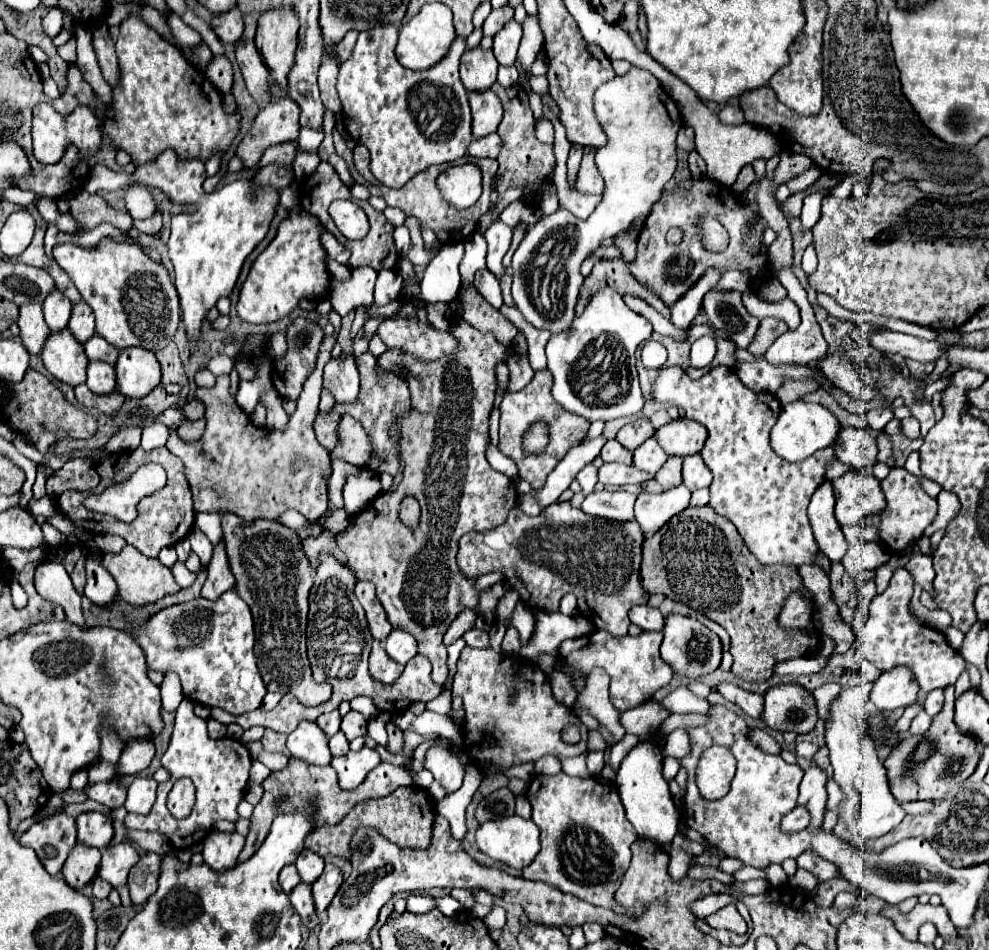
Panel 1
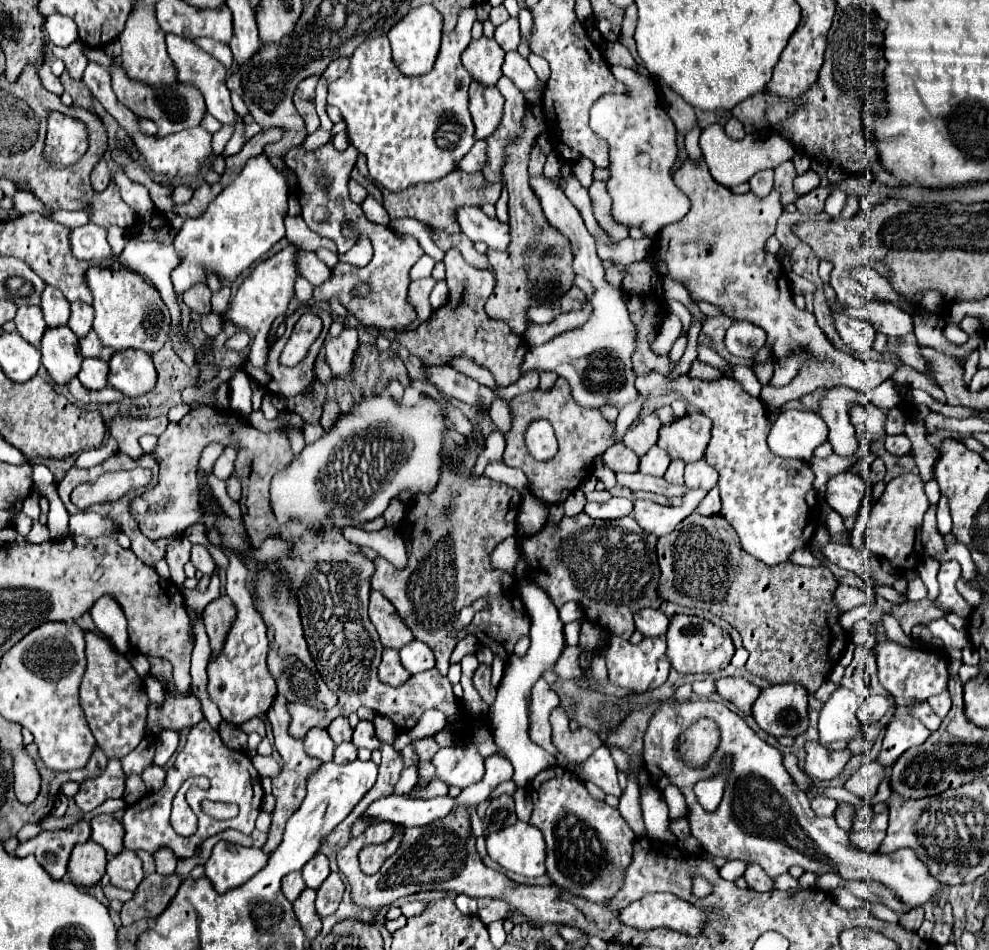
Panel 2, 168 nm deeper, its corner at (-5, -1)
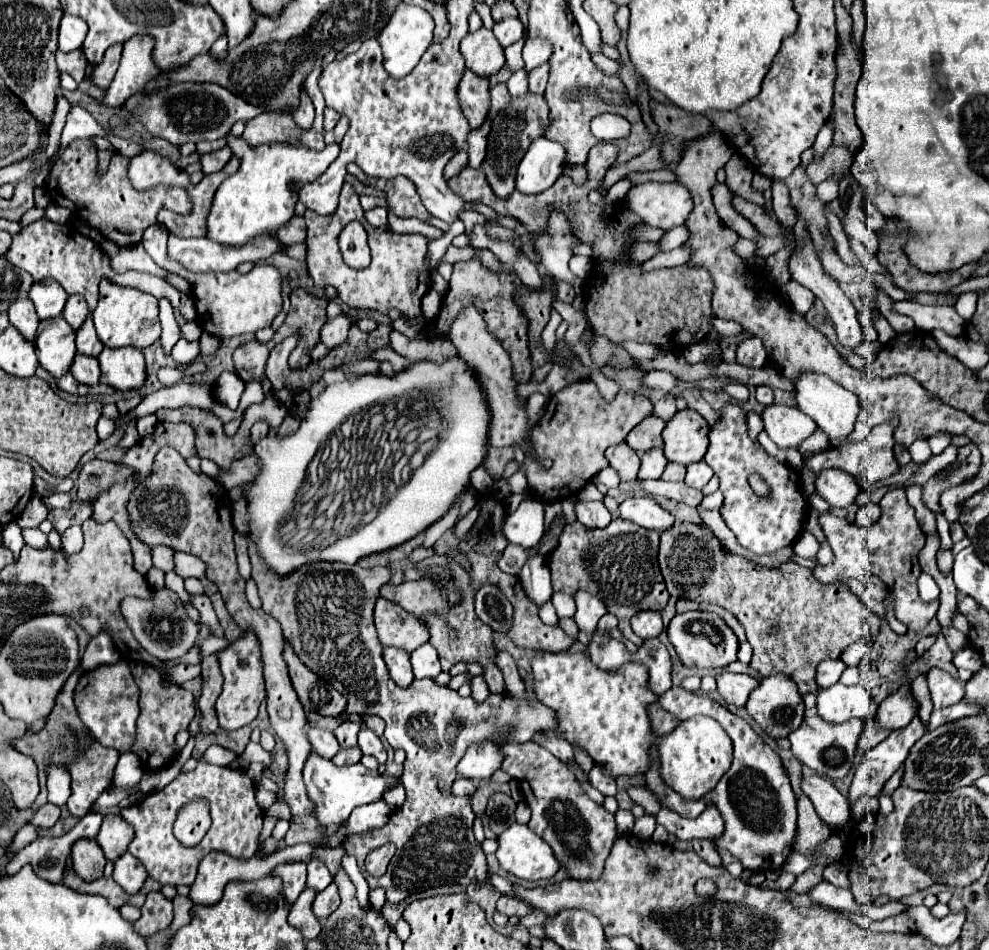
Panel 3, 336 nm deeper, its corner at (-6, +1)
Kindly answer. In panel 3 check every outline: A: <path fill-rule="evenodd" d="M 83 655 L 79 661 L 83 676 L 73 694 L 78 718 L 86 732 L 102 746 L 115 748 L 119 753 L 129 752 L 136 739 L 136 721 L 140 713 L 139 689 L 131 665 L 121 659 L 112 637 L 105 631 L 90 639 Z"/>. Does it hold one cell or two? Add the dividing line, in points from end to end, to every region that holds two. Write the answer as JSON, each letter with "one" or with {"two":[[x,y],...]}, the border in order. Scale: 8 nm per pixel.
{"A":{"two":[[121,659],[114,663],[98,665],[83,673]]}}

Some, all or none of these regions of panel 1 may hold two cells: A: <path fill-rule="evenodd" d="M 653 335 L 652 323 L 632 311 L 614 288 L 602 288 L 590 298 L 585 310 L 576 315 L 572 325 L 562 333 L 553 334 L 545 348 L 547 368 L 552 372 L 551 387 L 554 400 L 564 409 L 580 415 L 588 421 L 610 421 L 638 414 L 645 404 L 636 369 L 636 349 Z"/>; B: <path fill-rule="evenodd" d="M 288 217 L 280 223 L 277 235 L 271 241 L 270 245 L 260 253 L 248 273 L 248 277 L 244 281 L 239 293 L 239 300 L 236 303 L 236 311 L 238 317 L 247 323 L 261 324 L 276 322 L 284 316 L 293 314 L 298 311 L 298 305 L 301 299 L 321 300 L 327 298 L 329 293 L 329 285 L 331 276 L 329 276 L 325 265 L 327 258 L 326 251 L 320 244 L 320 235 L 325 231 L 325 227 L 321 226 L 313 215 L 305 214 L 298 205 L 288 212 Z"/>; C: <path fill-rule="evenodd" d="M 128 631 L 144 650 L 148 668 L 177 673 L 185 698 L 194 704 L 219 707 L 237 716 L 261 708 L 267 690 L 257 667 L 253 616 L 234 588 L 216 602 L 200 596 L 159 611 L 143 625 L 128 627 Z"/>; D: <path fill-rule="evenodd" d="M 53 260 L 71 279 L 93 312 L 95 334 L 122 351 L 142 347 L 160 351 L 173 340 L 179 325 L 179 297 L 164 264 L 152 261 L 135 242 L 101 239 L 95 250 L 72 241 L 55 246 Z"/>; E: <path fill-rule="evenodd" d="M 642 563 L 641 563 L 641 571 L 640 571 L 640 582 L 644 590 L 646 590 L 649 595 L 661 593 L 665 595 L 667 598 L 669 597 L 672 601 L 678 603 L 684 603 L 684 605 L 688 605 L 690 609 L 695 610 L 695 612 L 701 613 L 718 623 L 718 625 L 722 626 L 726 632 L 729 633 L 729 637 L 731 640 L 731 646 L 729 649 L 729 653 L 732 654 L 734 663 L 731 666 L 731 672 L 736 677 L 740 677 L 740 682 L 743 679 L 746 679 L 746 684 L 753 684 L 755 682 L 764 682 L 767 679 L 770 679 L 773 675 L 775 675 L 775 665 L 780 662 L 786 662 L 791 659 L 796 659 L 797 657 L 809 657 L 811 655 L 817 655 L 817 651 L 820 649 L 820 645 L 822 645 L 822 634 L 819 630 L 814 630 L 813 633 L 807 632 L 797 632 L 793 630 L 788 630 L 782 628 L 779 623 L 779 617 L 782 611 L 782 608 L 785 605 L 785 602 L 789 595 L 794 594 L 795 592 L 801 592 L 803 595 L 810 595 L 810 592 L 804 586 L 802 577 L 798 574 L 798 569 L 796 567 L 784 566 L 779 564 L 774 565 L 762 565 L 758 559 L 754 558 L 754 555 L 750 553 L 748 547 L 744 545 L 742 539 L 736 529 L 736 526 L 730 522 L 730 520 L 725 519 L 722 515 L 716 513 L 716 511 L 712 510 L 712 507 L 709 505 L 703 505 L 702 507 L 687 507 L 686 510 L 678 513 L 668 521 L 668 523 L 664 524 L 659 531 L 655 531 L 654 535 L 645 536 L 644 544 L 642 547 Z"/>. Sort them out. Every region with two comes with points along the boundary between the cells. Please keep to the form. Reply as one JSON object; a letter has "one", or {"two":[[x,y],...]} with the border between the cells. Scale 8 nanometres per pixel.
{"A":"one","B":"one","C":"one","D":"one","E":"one"}

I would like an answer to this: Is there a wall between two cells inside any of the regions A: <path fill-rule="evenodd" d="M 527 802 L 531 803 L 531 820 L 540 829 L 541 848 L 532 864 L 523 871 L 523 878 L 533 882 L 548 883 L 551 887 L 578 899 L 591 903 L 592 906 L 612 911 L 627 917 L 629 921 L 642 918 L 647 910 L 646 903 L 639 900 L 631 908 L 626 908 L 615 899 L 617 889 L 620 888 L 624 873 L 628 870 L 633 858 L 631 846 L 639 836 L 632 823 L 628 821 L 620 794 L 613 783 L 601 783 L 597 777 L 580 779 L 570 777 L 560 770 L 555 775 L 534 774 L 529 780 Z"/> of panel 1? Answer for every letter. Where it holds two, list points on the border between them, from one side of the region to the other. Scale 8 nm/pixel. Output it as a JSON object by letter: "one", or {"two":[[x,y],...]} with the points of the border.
{"A":"one"}

